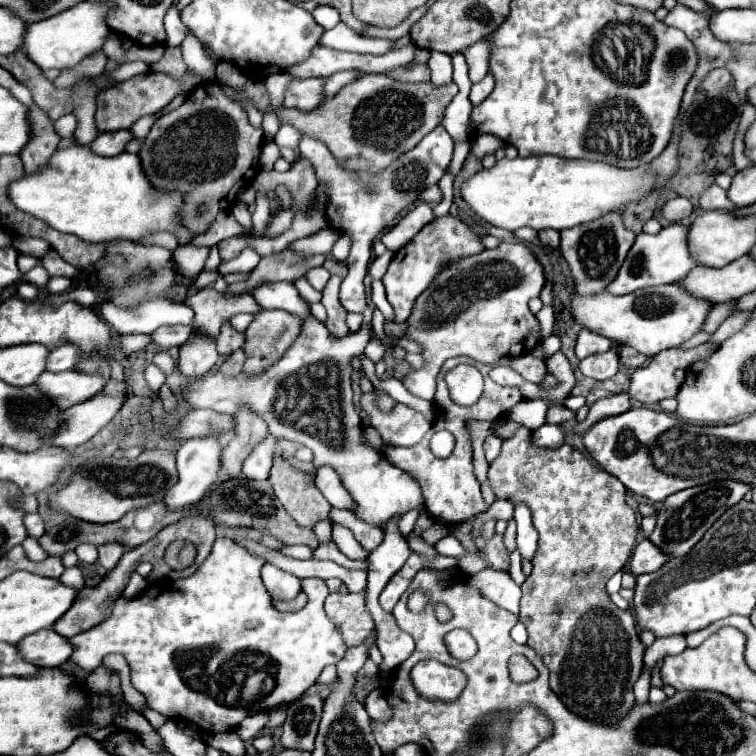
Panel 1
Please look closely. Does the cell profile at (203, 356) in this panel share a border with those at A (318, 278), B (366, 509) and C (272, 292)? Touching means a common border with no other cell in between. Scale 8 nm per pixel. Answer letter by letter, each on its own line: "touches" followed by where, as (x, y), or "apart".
A: apart
B: touches (199, 378)
C: apart

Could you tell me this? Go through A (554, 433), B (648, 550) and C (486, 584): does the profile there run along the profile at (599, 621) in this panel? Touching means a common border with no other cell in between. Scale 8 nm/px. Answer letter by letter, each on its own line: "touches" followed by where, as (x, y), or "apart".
A: touches (542, 446)
B: touches (632, 550)
C: touches (519, 601)

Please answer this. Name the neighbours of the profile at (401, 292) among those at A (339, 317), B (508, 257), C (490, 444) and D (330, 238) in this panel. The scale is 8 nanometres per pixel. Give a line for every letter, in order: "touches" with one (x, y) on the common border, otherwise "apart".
A: apart
B: touches (436, 275)
C: apart
D: apart

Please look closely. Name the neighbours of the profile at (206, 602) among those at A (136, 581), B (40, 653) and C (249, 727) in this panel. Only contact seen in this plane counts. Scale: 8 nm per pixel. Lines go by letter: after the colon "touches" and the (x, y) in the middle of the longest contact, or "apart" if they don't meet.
A: touches (136, 596)
B: touches (73, 648)
C: touches (249, 715)

